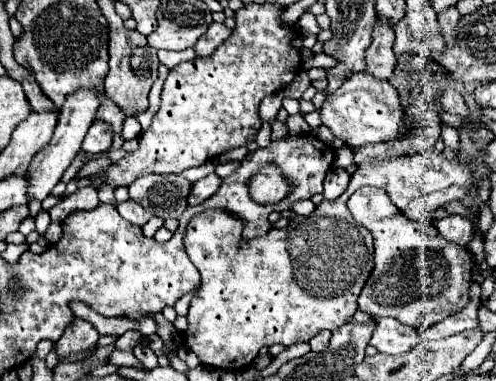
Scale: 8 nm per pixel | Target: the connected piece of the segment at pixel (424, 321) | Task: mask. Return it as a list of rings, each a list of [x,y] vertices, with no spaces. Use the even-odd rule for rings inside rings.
[[[360,187],[354,191],[348,199],[348,209],[352,217],[366,227],[374,237],[374,271],[370,273],[360,297],[358,297],[358,309],[364,313],[370,313],[372,317],[394,317],[406,325],[418,327],[430,327],[442,321],[448,315],[458,313],[468,303],[468,287],[472,281],[472,255],[468,249],[458,247],[454,243],[446,243],[442,235],[438,235],[438,229],[430,223],[414,223],[406,219],[394,203],[390,203],[386,191],[378,187]]]

